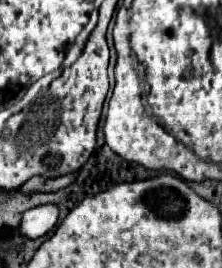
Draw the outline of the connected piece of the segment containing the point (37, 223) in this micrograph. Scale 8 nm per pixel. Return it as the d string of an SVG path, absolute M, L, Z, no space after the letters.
M54 204L36 206L22 214L18 234L24 238L30 238L30 240L46 236L56 226L56 220L58 220L58 206L54 206Z

